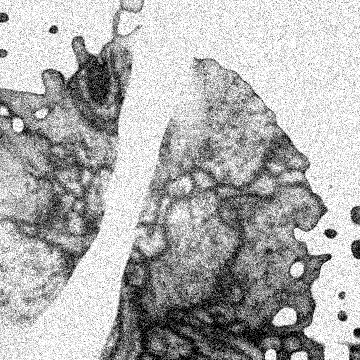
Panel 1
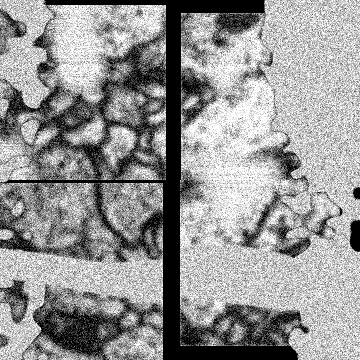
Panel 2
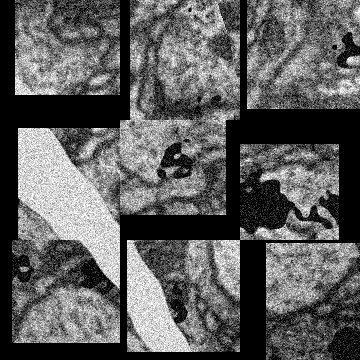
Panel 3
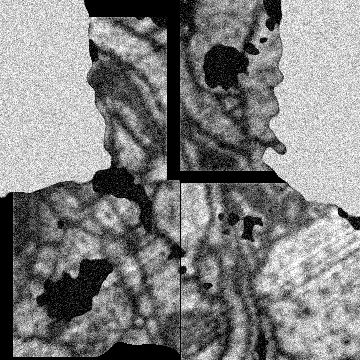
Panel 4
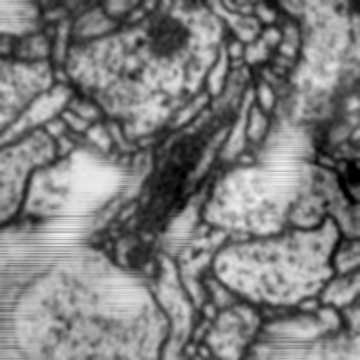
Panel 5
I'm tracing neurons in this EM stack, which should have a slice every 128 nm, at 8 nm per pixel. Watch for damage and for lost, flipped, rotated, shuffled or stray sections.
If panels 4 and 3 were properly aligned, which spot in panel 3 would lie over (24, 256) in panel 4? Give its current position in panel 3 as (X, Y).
(64, 4)

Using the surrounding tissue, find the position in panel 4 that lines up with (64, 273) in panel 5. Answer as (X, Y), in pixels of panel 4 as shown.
(265, 300)

